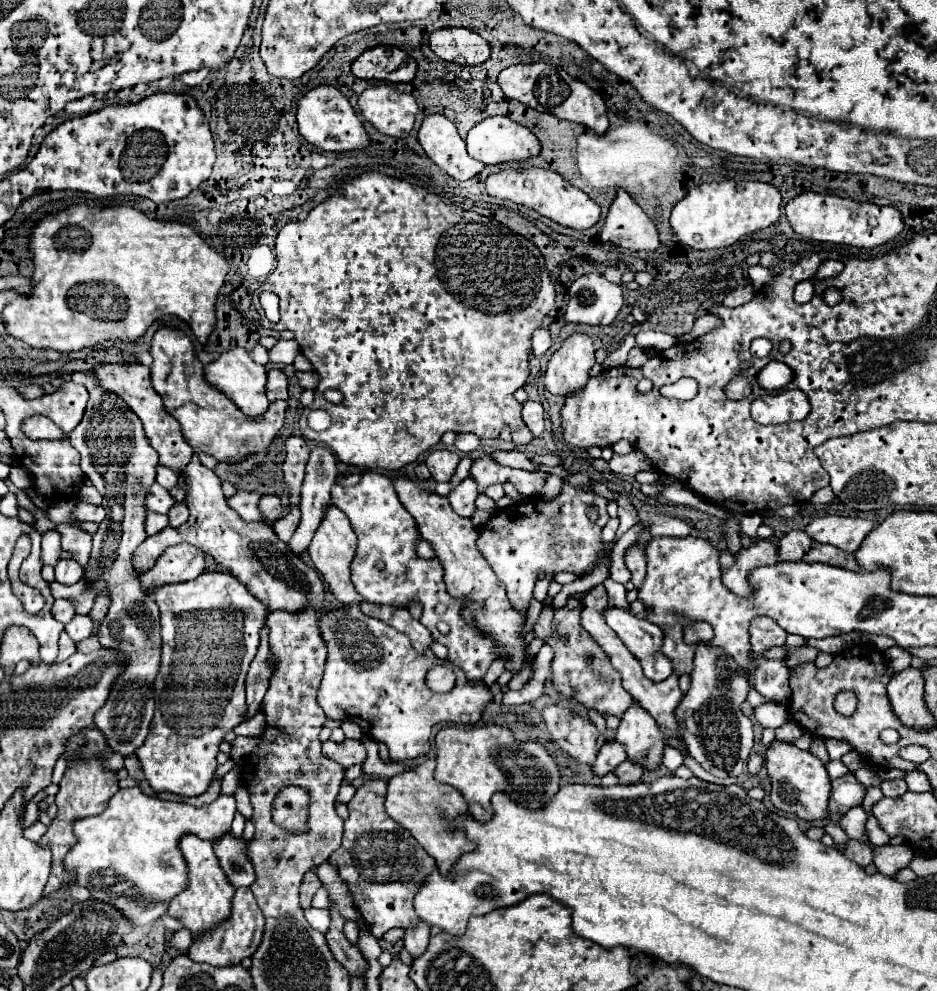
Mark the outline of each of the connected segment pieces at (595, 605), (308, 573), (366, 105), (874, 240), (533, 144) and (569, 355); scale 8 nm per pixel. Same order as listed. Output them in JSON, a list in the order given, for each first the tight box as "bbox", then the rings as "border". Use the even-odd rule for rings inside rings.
[{"bbox":[582,584,684,752],"border":[[[598,584],[596,588],[592,588],[592,590],[584,596],[582,604],[584,604],[582,626],[584,626],[586,632],[594,638],[594,642],[608,654],[612,666],[614,666],[614,668],[620,672],[620,676],[622,676],[624,688],[634,696],[636,702],[640,702],[640,706],[642,706],[644,710],[648,710],[648,712],[654,716],[654,720],[656,720],[660,726],[664,726],[664,728],[672,734],[672,740],[670,740],[668,744],[672,744],[672,746],[676,746],[676,748],[680,748],[680,750],[684,752],[684,744],[678,740],[678,738],[680,738],[680,732],[678,732],[676,720],[674,720],[674,716],[672,716],[674,708],[680,704],[680,700],[682,700],[682,696],[684,696],[684,694],[680,692],[680,688],[678,688],[678,676],[672,674],[668,680],[658,682],[658,684],[650,682],[650,680],[644,676],[644,672],[642,672],[642,668],[640,668],[638,660],[628,652],[628,648],[620,642],[620,638],[616,636],[616,632],[612,632],[612,628],[608,628],[608,624],[606,624],[604,618],[600,616],[600,610],[608,604],[608,594],[606,594],[606,588],[604,588],[602,584]]]},{"bbox":[134,454,326,612],"border":[[[198,454],[192,456],[190,464],[180,470],[180,476],[188,480],[184,504],[188,504],[190,518],[180,528],[164,528],[154,536],[148,536],[140,548],[134,552],[134,566],[140,570],[150,570],[156,558],[174,544],[188,542],[196,544],[202,552],[210,554],[218,566],[228,570],[238,578],[252,596],[268,606],[268,612],[304,612],[306,604],[324,606],[326,590],[320,580],[320,574],[304,562],[302,556],[296,556],[286,542],[276,540],[276,534],[264,522],[244,522],[232,508],[226,504],[226,496],[220,488],[220,478],[214,470],[208,470]]]},{"bbox":[358,84,418,136],"border":[[[388,84],[370,86],[358,98],[362,116],[386,136],[408,136],[418,112],[416,100]]]},{"bbox":[786,192,904,248],"border":[[[802,192],[786,204],[786,216],[794,232],[806,240],[848,244],[856,248],[876,248],[894,240],[904,230],[904,220],[894,206],[876,206],[870,202],[856,202],[850,198],[838,198],[816,192]],[[868,218],[876,218],[878,224],[870,226]]]},{"bbox":[466,116,540,164],"border":[[[488,116],[480,124],[476,124],[466,138],[468,154],[484,164],[498,164],[498,162],[510,162],[510,160],[524,160],[532,158],[540,152],[538,138],[522,124],[508,120],[504,116]]]},{"bbox":[544,334,594,394],"border":[[[572,334],[552,354],[544,386],[552,394],[570,394],[588,382],[588,372],[594,366],[594,344],[588,334]]]}]

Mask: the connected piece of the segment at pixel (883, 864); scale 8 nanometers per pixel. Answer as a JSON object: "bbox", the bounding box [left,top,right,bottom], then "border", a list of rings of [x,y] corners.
{"bbox":[874,844,914,876],"border":[[[904,844],[892,846],[874,846],[874,864],[878,868],[880,874],[886,876],[894,876],[898,870],[906,868],[908,862],[914,858],[914,854],[910,852],[908,846]]]}

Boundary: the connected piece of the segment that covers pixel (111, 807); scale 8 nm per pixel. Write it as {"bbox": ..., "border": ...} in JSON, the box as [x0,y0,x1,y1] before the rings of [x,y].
{"bbox":[64,786,236,926],"border":[[[138,786],[120,788],[110,798],[110,804],[104,810],[104,814],[74,820],[74,834],[78,838],[78,844],[66,854],[64,868],[72,876],[76,876],[76,884],[88,888],[96,900],[116,906],[136,926],[144,926],[144,924],[158,920],[162,914],[166,914],[170,898],[174,898],[176,894],[180,894],[186,888],[186,882],[188,882],[186,872],[188,870],[186,870],[184,856],[180,854],[180,848],[178,848],[180,836],[184,832],[190,832],[204,840],[216,840],[230,830],[234,812],[236,812],[234,796],[218,796],[210,806],[194,808],[190,804],[152,798],[152,796],[144,794]]]}

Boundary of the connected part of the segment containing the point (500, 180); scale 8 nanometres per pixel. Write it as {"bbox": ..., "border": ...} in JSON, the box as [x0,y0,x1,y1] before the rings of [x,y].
{"bbox":[486,168,600,230],"border":[[[506,168],[498,174],[490,174],[486,178],[486,192],[496,198],[506,198],[516,204],[524,204],[528,208],[534,208],[538,214],[562,224],[570,226],[576,230],[590,228],[598,222],[600,218],[600,206],[582,190],[574,188],[570,182],[566,182],[560,174],[544,168],[524,168],[524,170],[514,170]]]}

